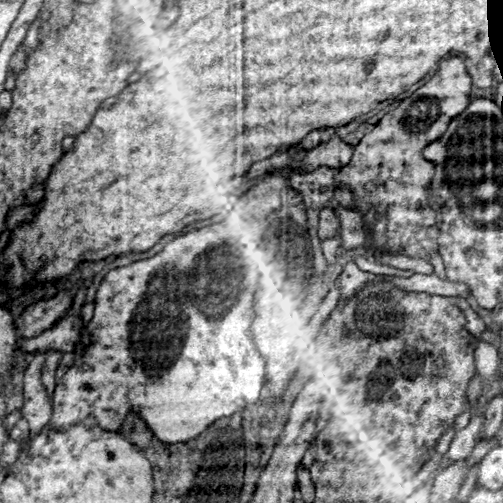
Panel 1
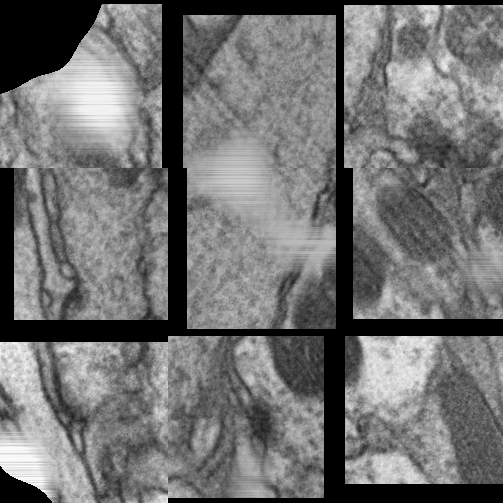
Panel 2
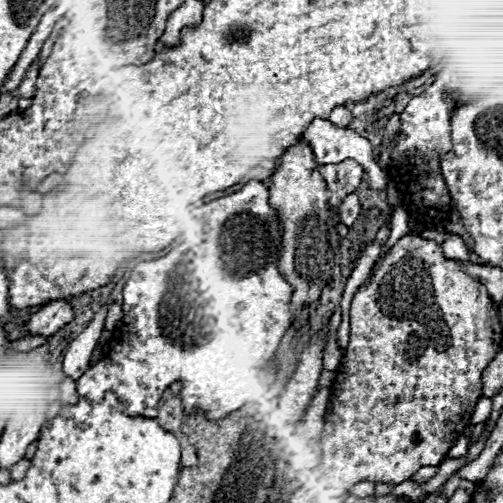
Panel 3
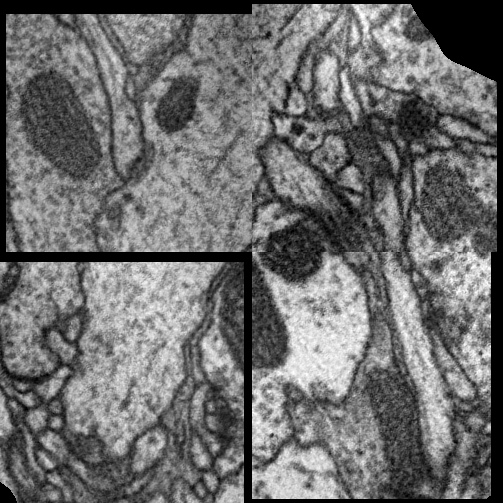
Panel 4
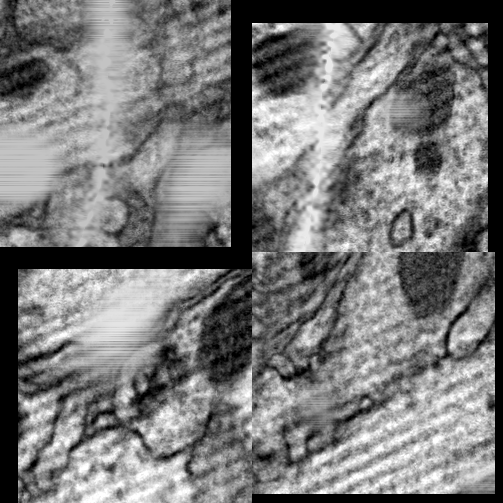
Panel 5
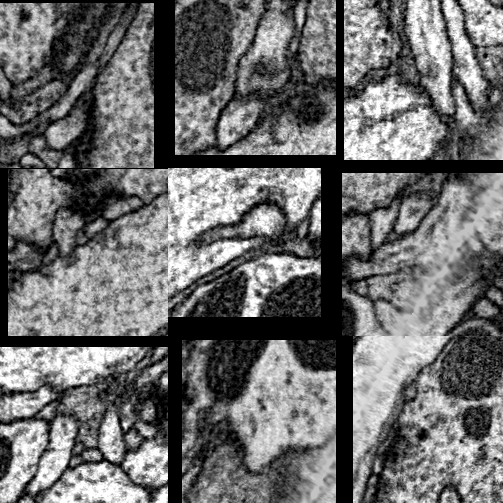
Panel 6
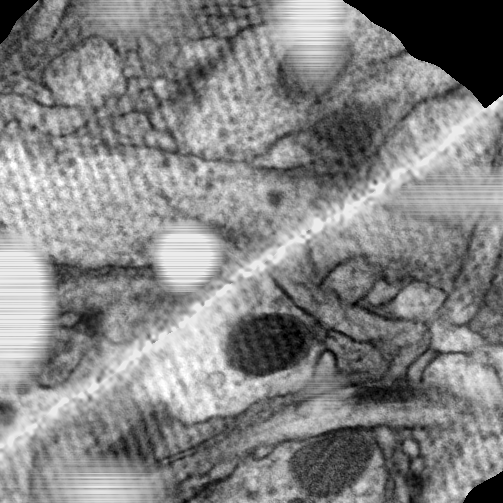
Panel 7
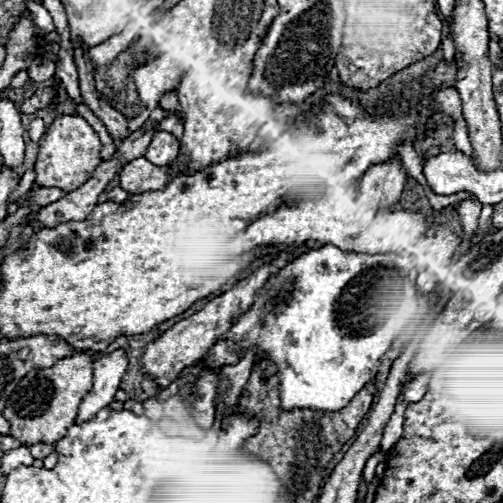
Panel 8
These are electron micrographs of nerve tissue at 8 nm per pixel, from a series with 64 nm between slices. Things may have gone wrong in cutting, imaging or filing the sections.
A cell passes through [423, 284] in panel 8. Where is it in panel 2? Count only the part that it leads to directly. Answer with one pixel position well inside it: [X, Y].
[420, 172]

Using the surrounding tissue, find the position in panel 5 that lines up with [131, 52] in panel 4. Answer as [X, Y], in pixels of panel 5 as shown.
[19, 10]

